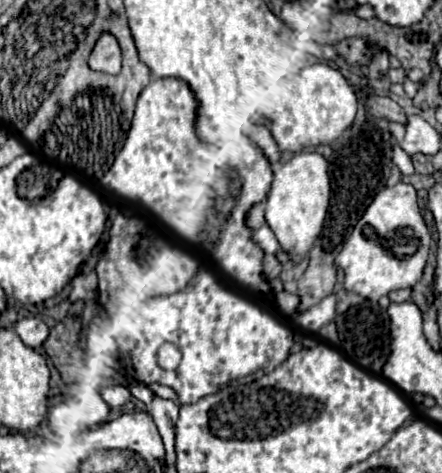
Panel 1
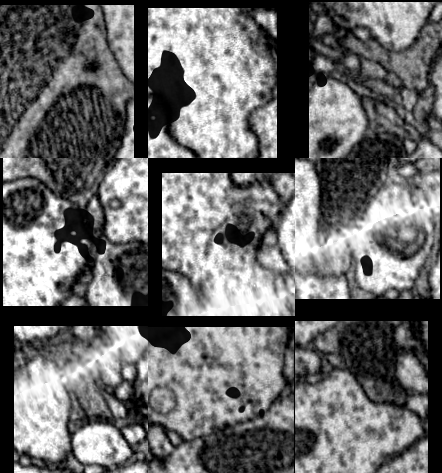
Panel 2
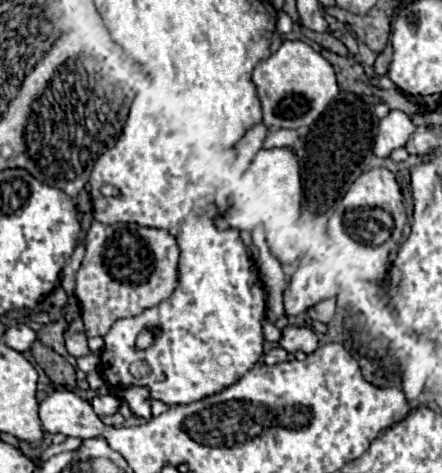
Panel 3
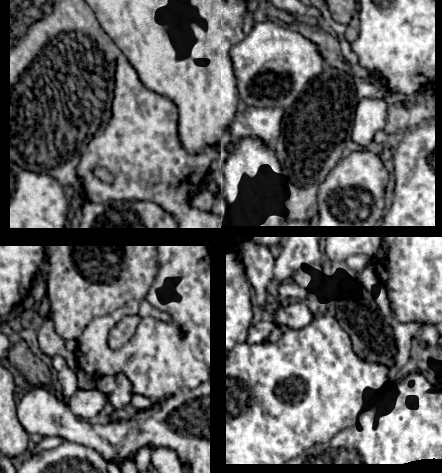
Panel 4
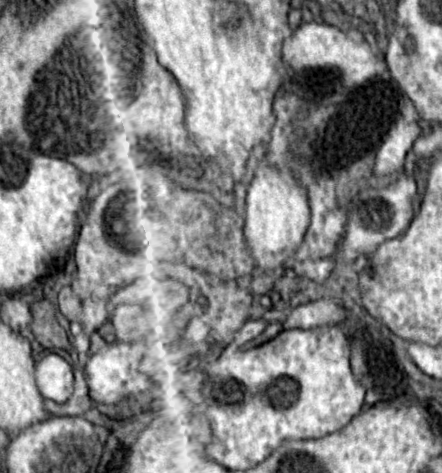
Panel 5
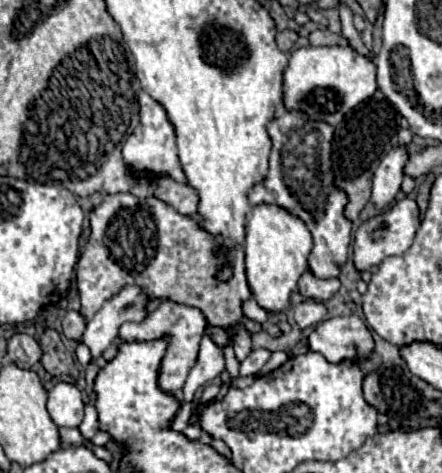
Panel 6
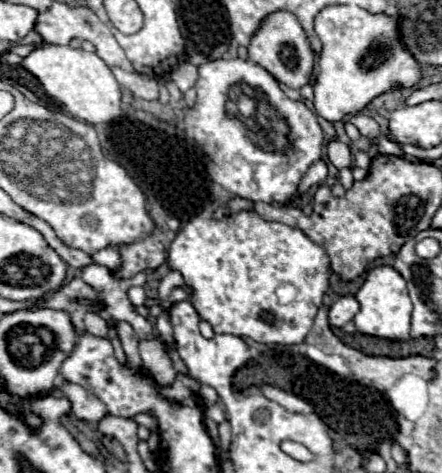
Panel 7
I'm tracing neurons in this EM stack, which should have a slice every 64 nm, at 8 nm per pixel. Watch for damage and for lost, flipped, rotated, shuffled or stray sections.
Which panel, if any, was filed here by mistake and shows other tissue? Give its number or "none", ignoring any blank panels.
7

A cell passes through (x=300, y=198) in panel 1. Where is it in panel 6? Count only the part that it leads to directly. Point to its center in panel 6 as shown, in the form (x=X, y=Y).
(x=277, y=243)

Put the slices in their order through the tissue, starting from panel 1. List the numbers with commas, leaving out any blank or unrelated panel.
1, 2, 3, 4, 5, 6

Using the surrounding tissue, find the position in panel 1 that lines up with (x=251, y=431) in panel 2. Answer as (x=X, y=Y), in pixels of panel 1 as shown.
(x=255, y=390)

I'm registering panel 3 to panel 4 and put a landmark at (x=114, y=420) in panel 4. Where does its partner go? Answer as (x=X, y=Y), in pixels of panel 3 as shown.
(x=138, y=423)

